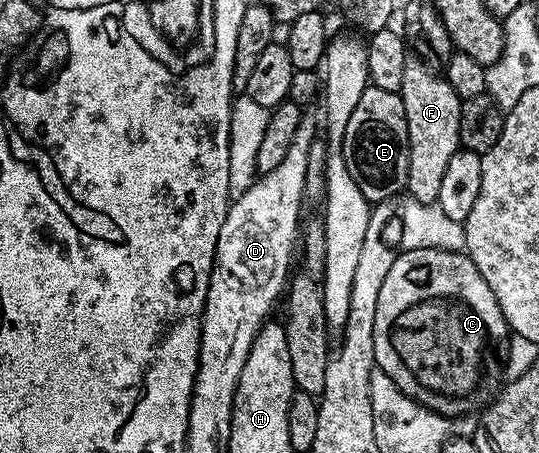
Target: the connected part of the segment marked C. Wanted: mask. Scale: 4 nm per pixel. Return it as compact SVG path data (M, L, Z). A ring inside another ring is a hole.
M415 248L414 250L401 250L394 257L391 269L383 279L383 288L379 288L379 305L375 307L375 366L387 376L391 376L391 380L395 380L397 387L408 398L413 398L422 406L450 420L458 419L463 414L480 411L486 399L494 393L493 385L496 384L497 377L501 374L501 361L509 354L509 338L511 339L511 331L503 316L503 308L499 308L499 300L495 300L495 292L487 288L487 280L479 276L479 268L475 268L468 254L460 249Z

